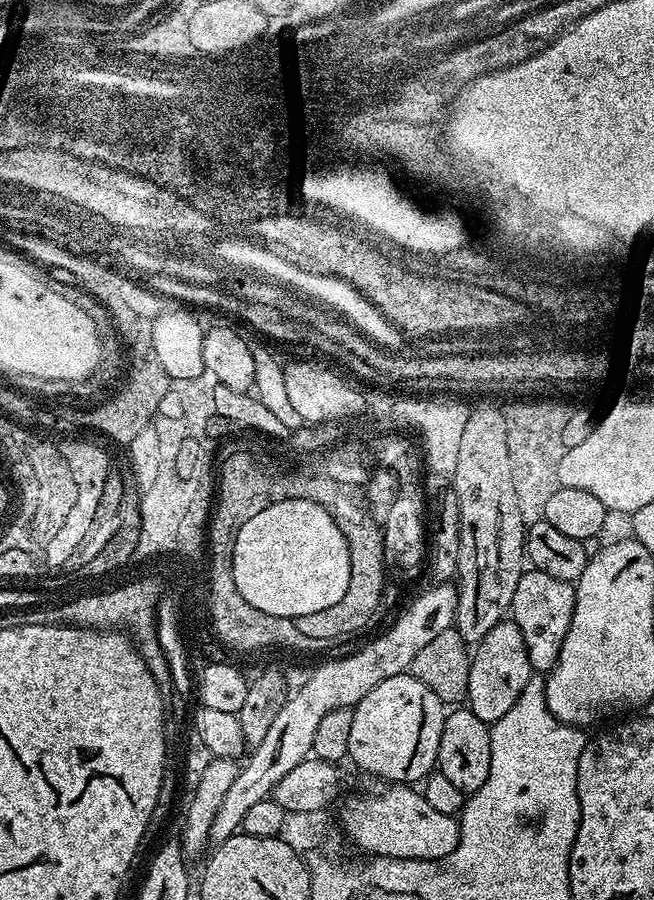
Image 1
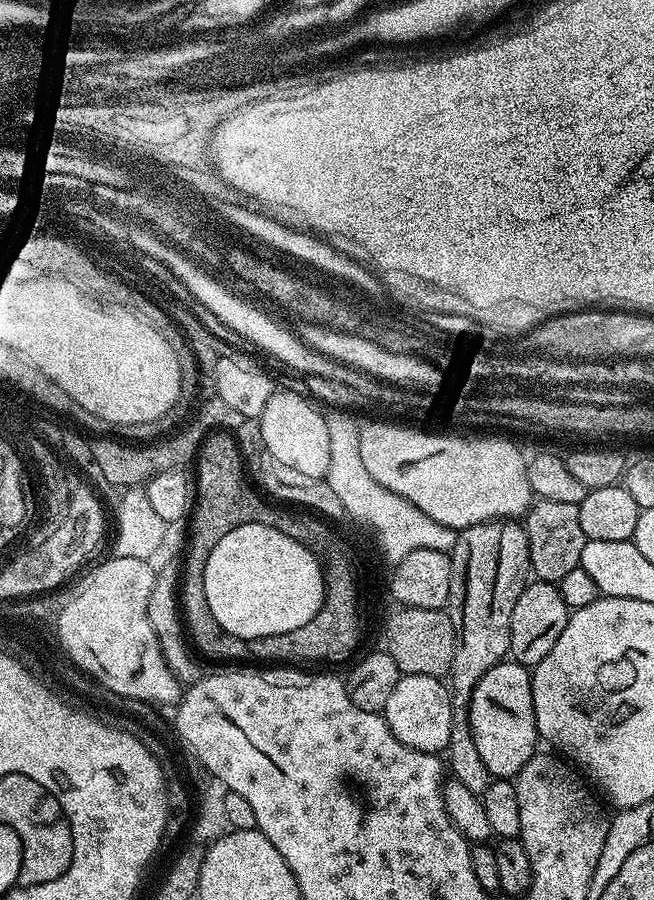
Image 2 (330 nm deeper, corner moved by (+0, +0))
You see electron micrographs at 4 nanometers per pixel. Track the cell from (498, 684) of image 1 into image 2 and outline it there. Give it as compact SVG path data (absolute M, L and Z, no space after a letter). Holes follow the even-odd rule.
M501 662L485 673L474 686L468 699L468 725L472 728L474 746L486 762L486 770L492 778L515 778L537 755L536 715L532 701L532 677L525 665Z

